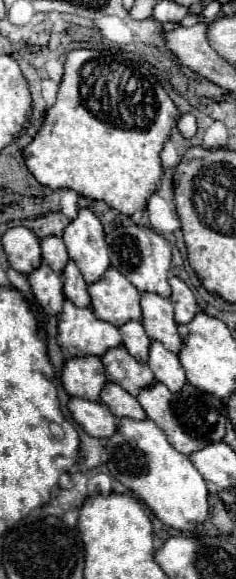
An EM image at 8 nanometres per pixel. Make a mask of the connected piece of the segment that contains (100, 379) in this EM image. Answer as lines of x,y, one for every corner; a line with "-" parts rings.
85,355
85,357
73,357
65,363
61,371
61,381
71,397
97,401
107,377
101,359

